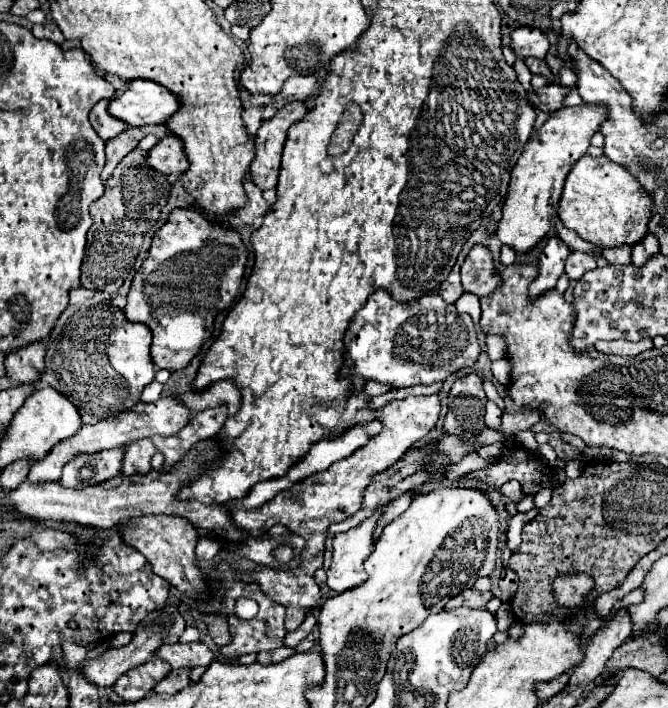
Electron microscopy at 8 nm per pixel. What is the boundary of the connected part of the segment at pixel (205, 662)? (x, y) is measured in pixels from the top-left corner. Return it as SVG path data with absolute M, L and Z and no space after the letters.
M189 642L189 644L163 644L157 648L157 658L171 664L171 668L195 668L195 666L209 666L215 660L215 654L203 642Z

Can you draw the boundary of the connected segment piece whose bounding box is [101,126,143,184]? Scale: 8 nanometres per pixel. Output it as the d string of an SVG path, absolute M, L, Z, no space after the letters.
M129 126L125 132L121 132L119 136L115 136L113 140L107 142L107 162L105 162L105 168L101 172L101 180L103 184L107 182L107 178L111 176L111 172L115 170L115 166L139 144L139 140L143 138L143 132L135 126Z

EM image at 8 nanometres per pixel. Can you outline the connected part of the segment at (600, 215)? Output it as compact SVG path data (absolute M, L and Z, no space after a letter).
M581 156L565 180L565 188L559 202L559 218L565 228L577 232L583 240L599 248L631 246L647 236L647 224L651 218L649 192L623 168L607 160L607 156L591 158Z

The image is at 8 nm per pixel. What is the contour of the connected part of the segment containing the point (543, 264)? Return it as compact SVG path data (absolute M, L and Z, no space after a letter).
M553 236L547 240L547 246L539 258L539 272L531 282L531 298L539 298L543 292L555 288L557 278L563 274L565 258L569 256L569 252L571 250L561 238Z

